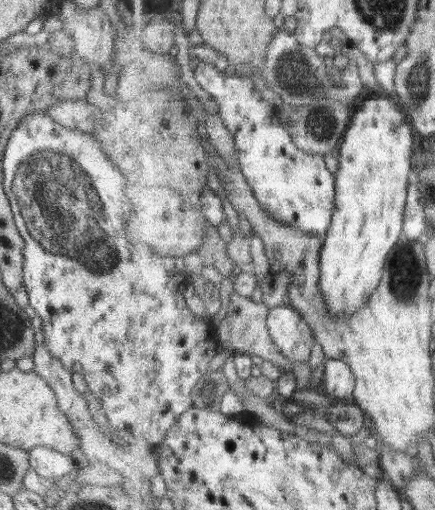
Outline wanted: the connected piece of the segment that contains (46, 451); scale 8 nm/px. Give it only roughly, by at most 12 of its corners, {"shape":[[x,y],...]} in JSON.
{"shape":[[49,447],[28,452],[41,477],[62,478],[76,469],[74,459]]}

